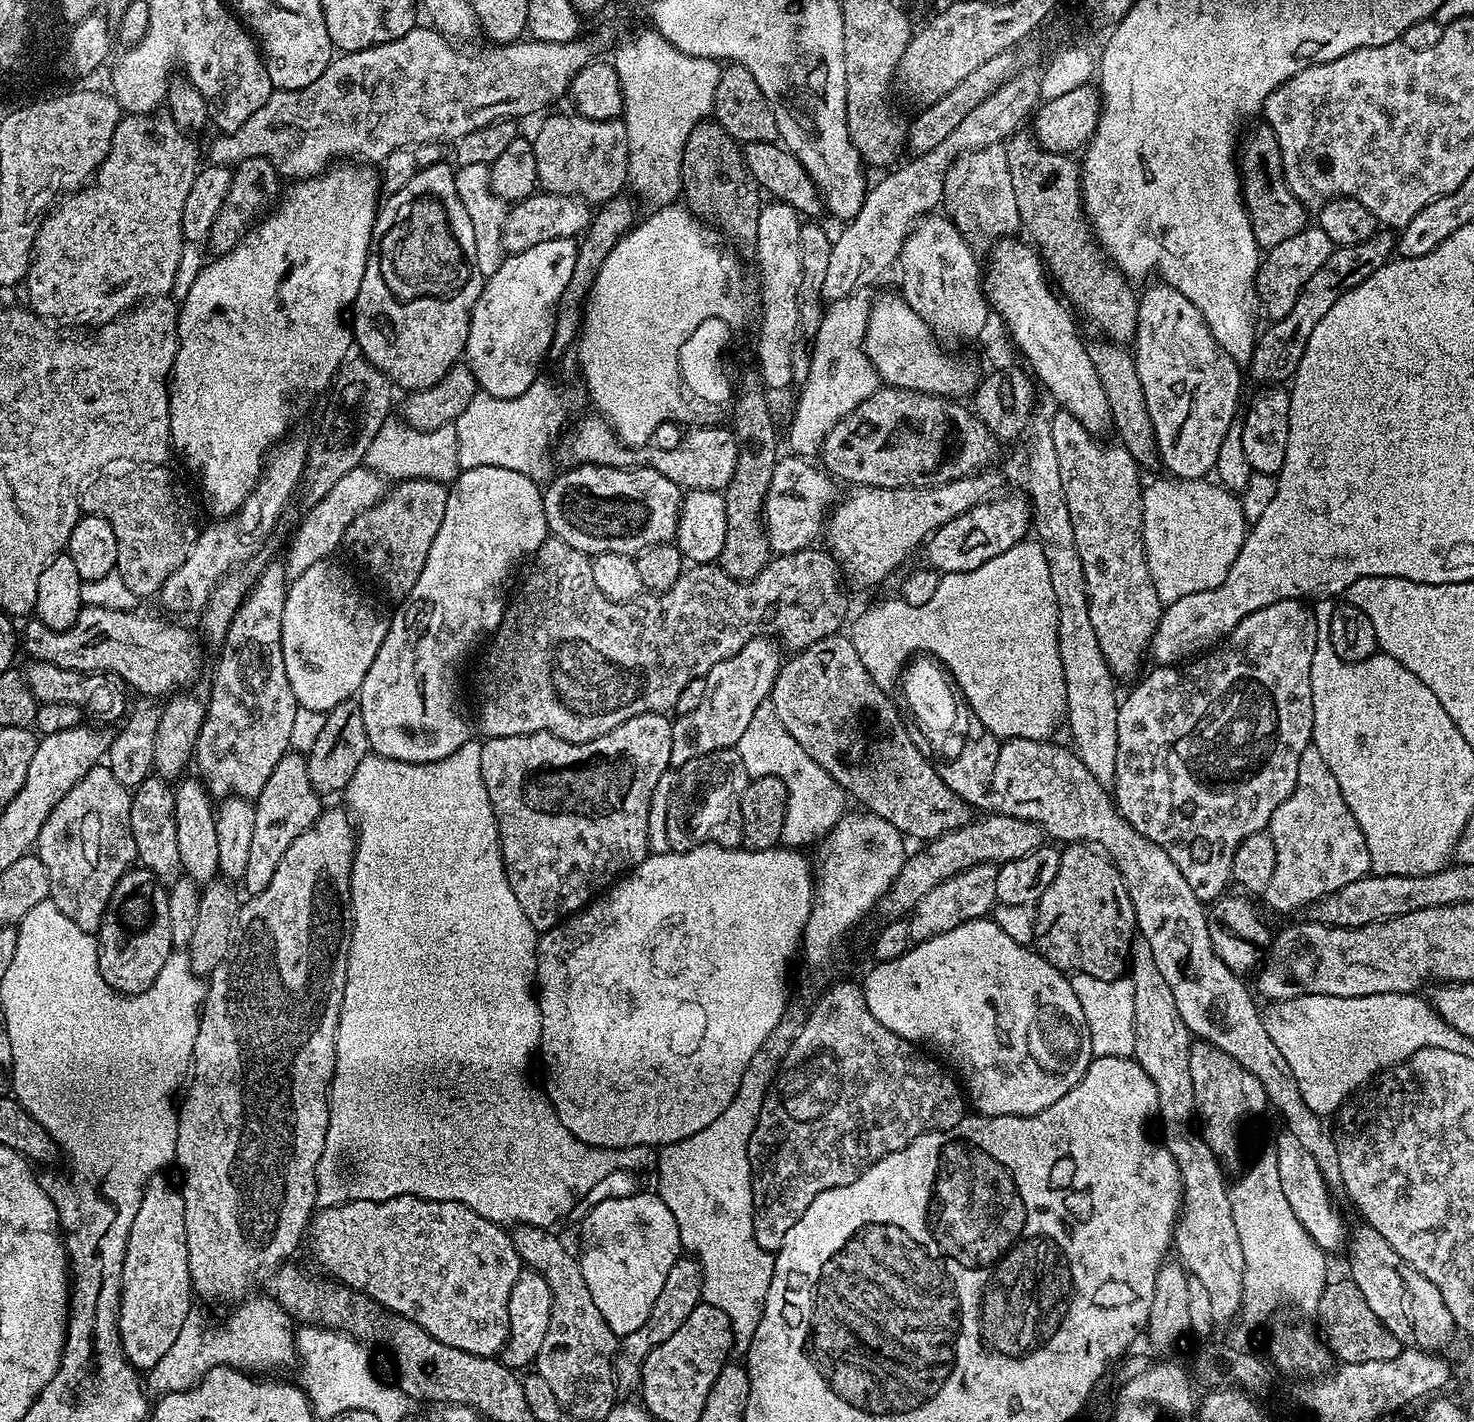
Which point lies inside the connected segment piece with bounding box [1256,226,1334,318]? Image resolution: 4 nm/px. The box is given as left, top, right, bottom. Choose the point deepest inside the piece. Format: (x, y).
(1284, 270)

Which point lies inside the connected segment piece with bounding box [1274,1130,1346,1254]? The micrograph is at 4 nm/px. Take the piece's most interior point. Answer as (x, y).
(1308, 1193)

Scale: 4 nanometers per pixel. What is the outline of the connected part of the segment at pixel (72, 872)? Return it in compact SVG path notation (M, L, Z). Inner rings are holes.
M107 766L91 768L84 777L70 790L54 810L50 810L50 818L40 827L35 842L34 852L39 856L42 865L49 872L48 895L77 926L82 930L96 934L104 922L104 913L112 903L112 893L122 874L137 863L134 836L131 834L130 808L133 793L114 778Z

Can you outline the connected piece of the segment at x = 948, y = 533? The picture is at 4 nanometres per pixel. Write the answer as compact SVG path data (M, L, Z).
M1027 495L1008 496L1005 500L989 499L983 504L976 504L970 510L958 514L950 522L946 522L926 541L928 548L929 569L937 573L969 572L978 570L982 562L990 562L990 558L998 558L998 554L1006 554L1010 546L1018 546L1029 535L1032 523L1032 505Z

